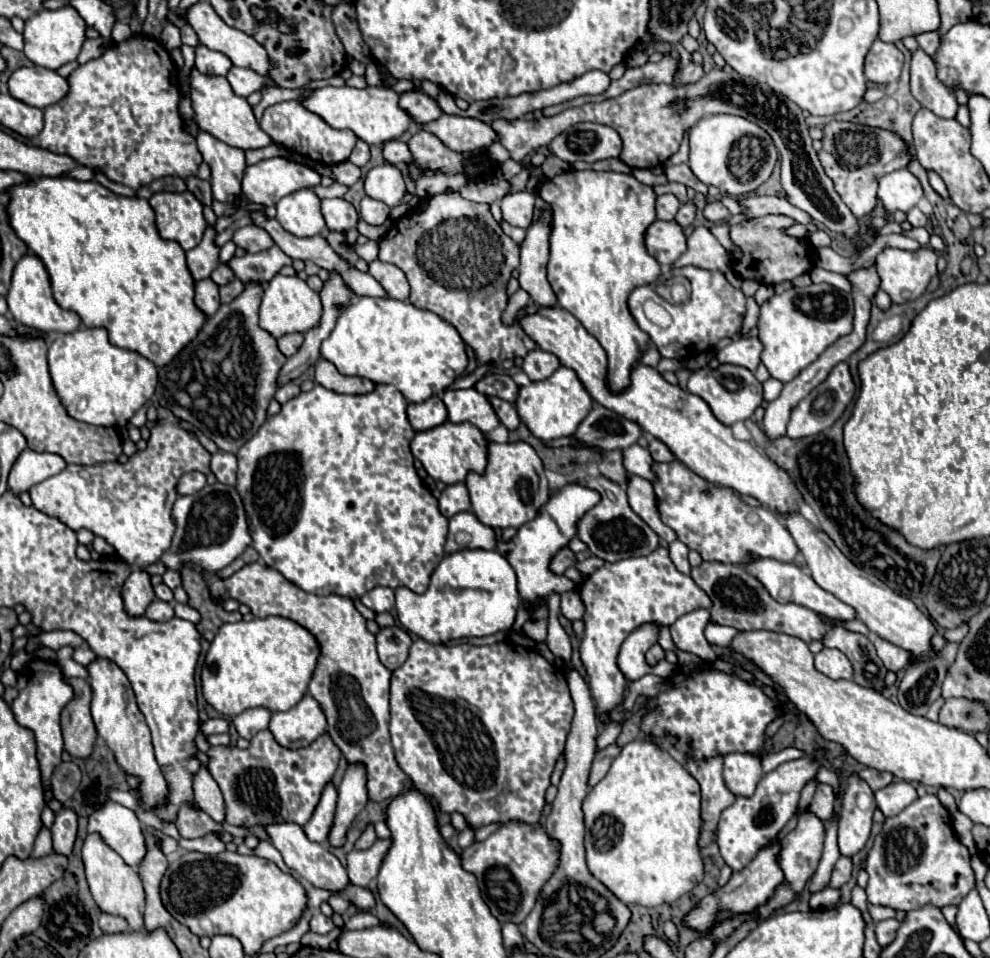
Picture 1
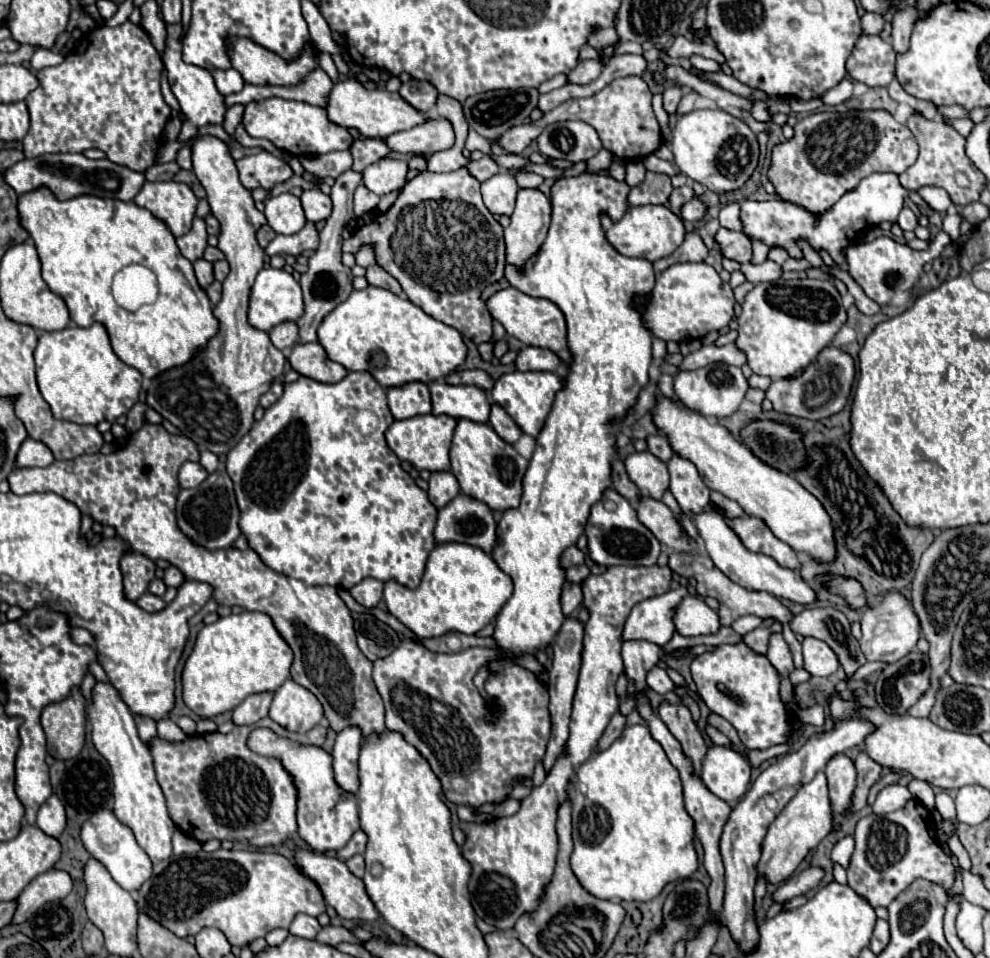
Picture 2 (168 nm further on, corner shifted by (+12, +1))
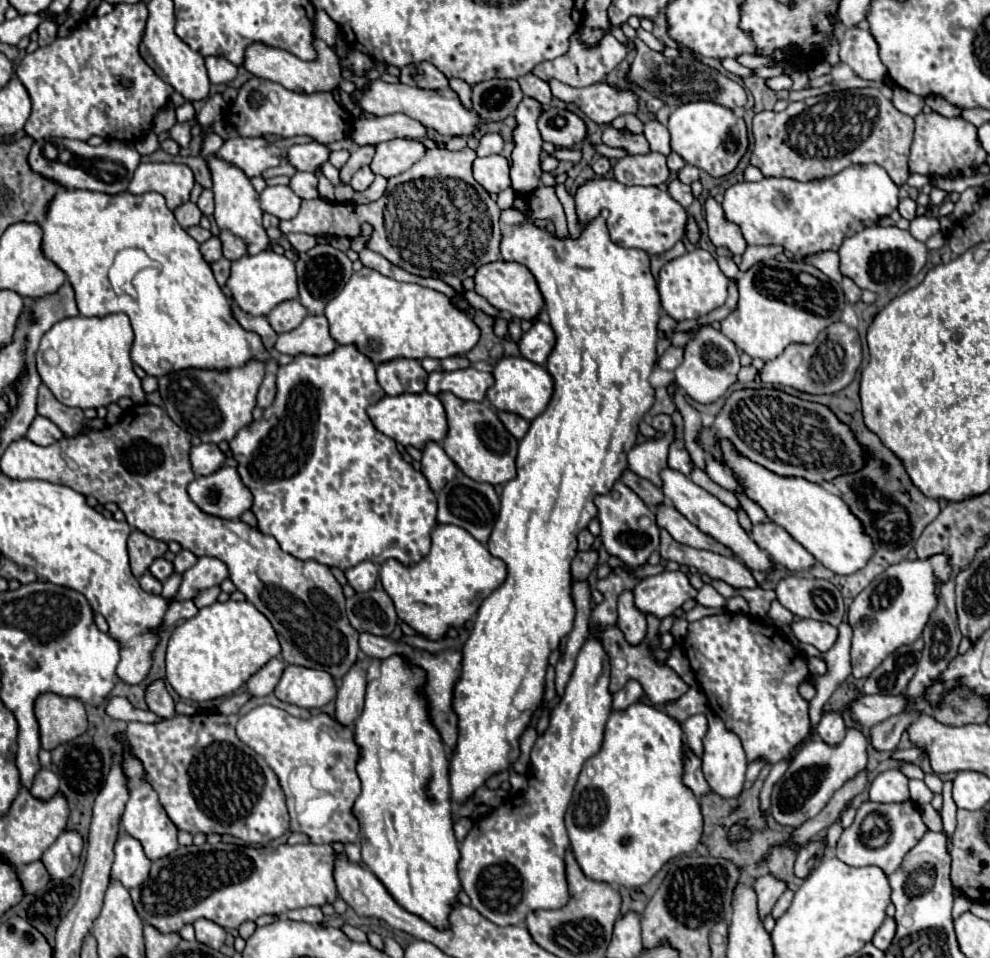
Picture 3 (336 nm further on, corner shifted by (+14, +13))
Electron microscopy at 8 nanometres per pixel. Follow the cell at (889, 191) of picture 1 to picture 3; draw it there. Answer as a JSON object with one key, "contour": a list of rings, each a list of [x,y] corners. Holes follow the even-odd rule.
{"contour":[[[852,165],[842,173],[824,179],[824,181],[794,181],[794,179],[774,179],[764,177],[758,183],[736,183],[724,193],[724,213],[726,219],[736,223],[748,241],[748,245],[782,245],[786,251],[796,257],[820,253],[820,251],[838,251],[846,237],[874,225],[878,219],[888,217],[898,205],[898,185],[888,177],[880,165]]]}

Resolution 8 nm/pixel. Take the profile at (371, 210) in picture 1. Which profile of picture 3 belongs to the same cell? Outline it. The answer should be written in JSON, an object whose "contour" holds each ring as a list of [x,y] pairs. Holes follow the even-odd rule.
{"contour":[[[362,167],[360,171],[354,173],[350,187],[352,187],[354,191],[366,191],[366,189],[372,185],[372,181],[374,181],[374,173],[370,171],[370,167]]]}

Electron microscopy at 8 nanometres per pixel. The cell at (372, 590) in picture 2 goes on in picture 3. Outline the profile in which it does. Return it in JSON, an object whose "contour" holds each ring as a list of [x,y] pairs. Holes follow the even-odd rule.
{"contour":[[[370,561],[358,563],[356,567],[352,567],[352,569],[346,571],[346,579],[354,587],[356,593],[366,593],[378,581],[378,565],[370,563]]]}

